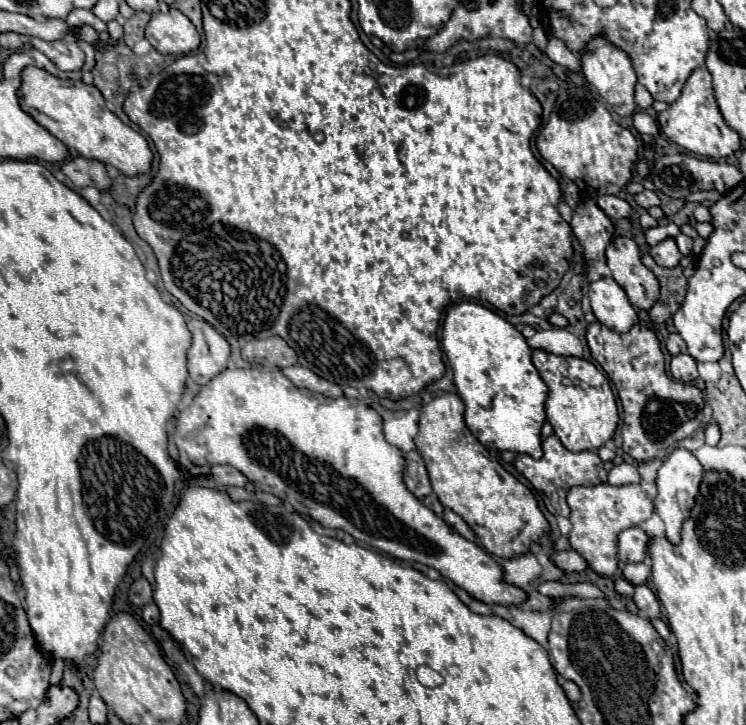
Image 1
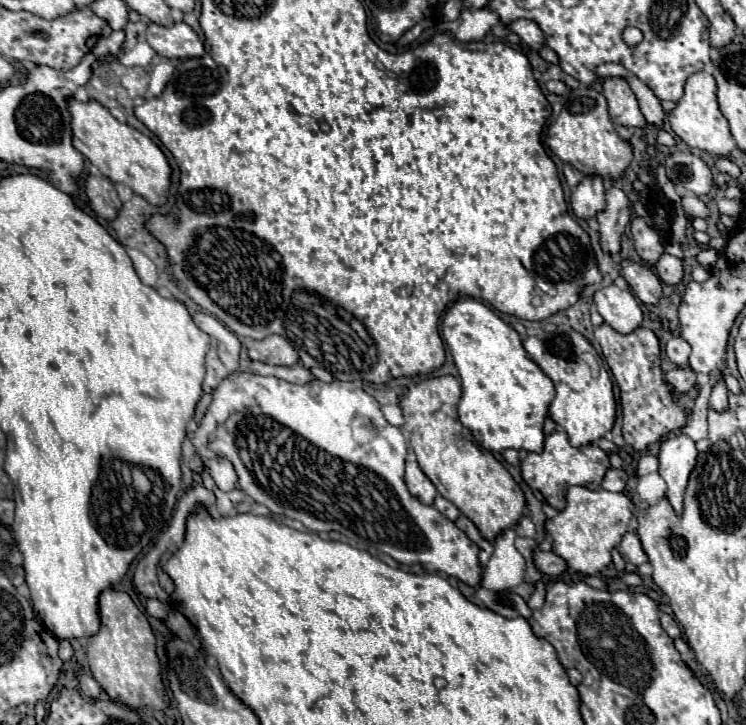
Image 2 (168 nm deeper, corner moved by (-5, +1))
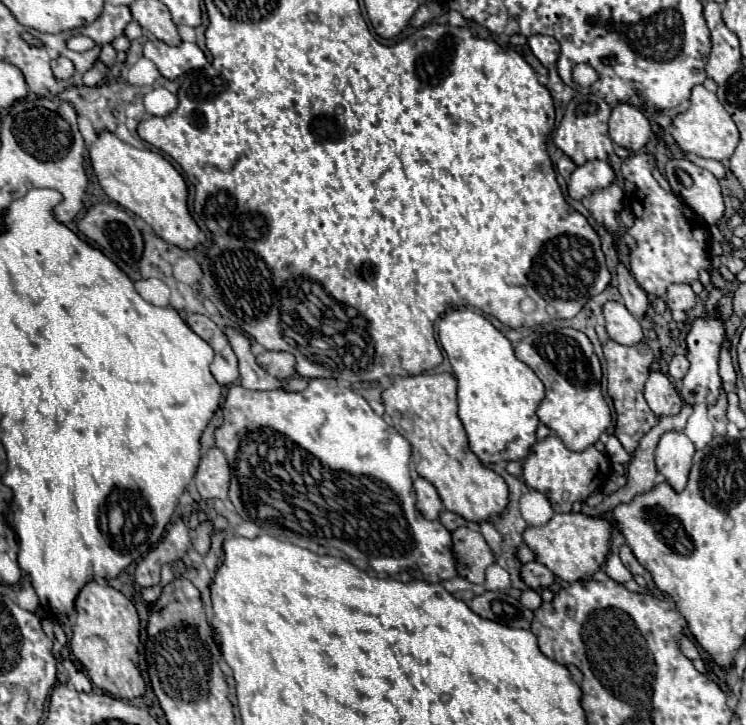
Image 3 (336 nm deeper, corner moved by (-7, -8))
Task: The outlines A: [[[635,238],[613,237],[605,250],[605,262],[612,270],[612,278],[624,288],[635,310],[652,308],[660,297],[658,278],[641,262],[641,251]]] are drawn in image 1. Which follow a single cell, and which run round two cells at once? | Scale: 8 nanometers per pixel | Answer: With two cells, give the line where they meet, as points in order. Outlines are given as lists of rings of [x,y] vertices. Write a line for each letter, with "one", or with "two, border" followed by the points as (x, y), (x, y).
A: one

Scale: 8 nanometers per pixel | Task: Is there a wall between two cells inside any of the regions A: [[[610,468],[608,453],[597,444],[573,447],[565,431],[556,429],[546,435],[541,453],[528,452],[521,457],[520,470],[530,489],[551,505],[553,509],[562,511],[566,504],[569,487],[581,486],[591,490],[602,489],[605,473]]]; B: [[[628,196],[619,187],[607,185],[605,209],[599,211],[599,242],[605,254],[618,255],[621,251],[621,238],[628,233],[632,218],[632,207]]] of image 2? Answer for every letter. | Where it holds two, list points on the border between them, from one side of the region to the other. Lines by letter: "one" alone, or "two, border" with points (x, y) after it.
A: one
B: one

